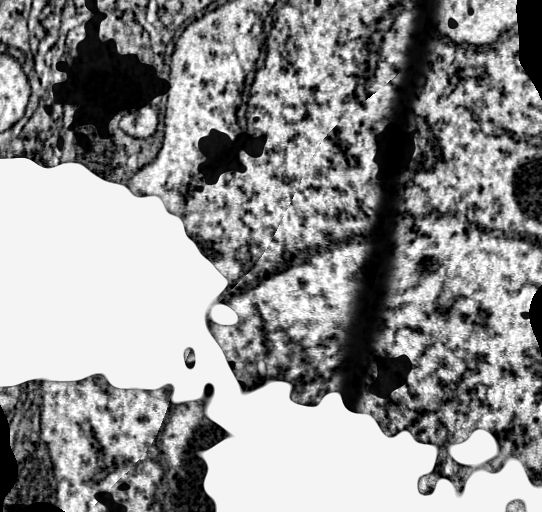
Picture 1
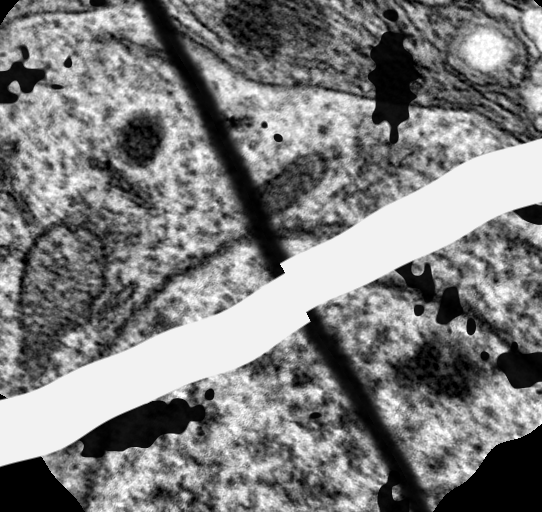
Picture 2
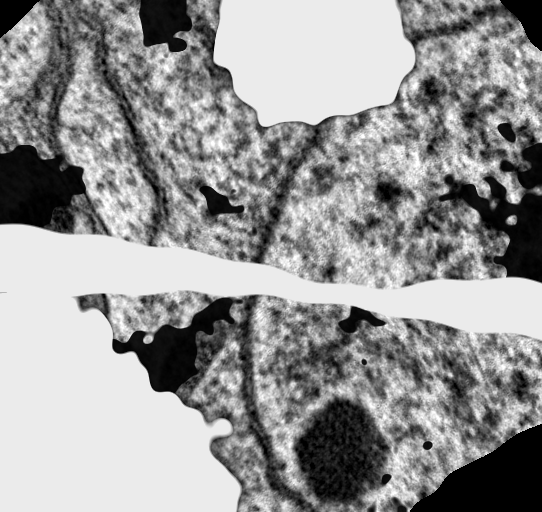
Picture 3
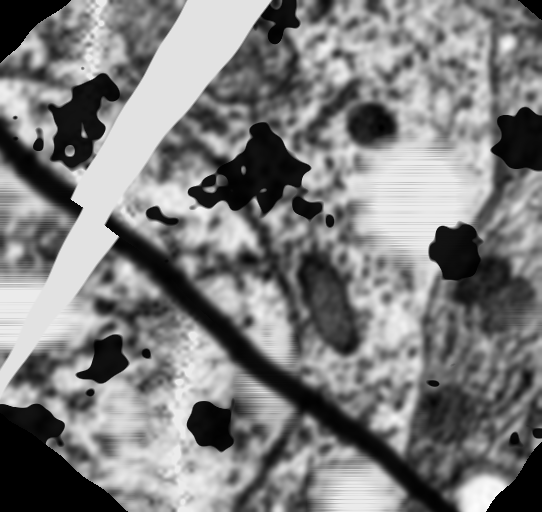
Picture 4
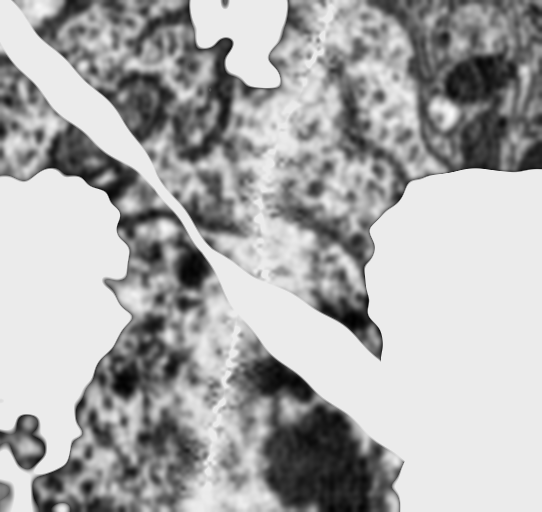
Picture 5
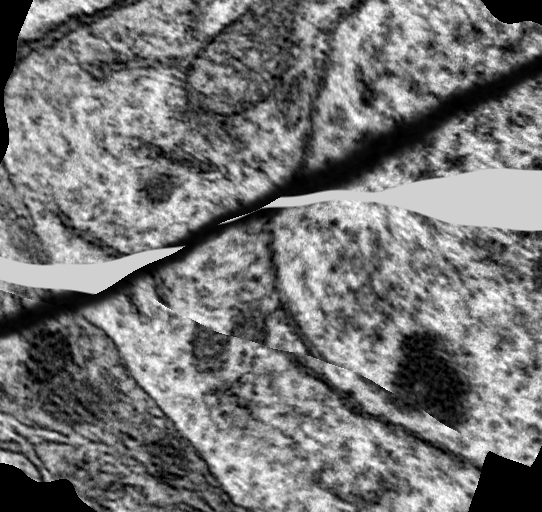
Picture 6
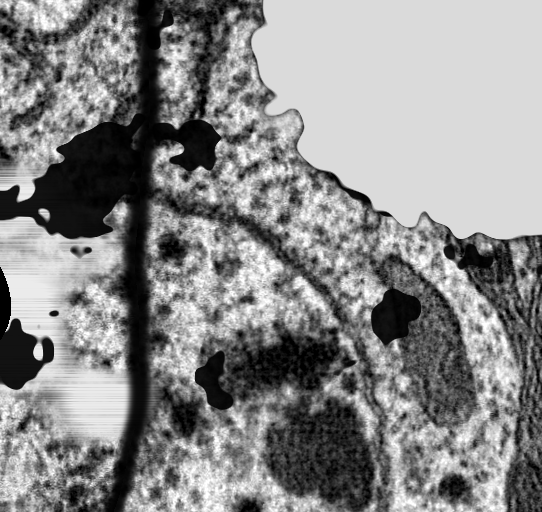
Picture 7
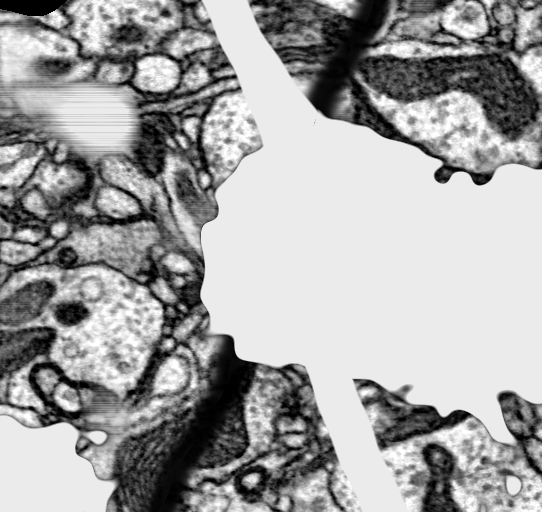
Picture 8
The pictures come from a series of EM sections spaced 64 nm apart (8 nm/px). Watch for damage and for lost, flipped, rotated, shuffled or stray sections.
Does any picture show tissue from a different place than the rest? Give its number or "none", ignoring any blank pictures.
8

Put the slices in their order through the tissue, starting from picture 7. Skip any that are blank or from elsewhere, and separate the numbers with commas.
7, 5, 1, 3, 6, 2, 4

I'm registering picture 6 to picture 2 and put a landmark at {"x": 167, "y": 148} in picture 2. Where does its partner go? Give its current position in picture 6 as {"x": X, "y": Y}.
{"x": 176, "y": 203}

